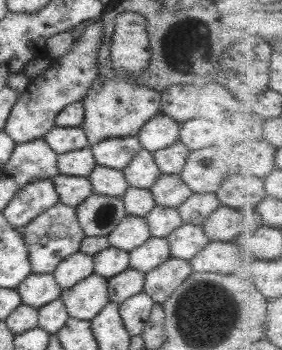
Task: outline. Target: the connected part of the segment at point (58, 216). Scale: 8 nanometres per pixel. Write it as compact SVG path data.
M59 201L26 223L19 232L28 251L31 273L34 274L52 274L62 259L78 251L85 236L77 223L75 208L65 206Z

